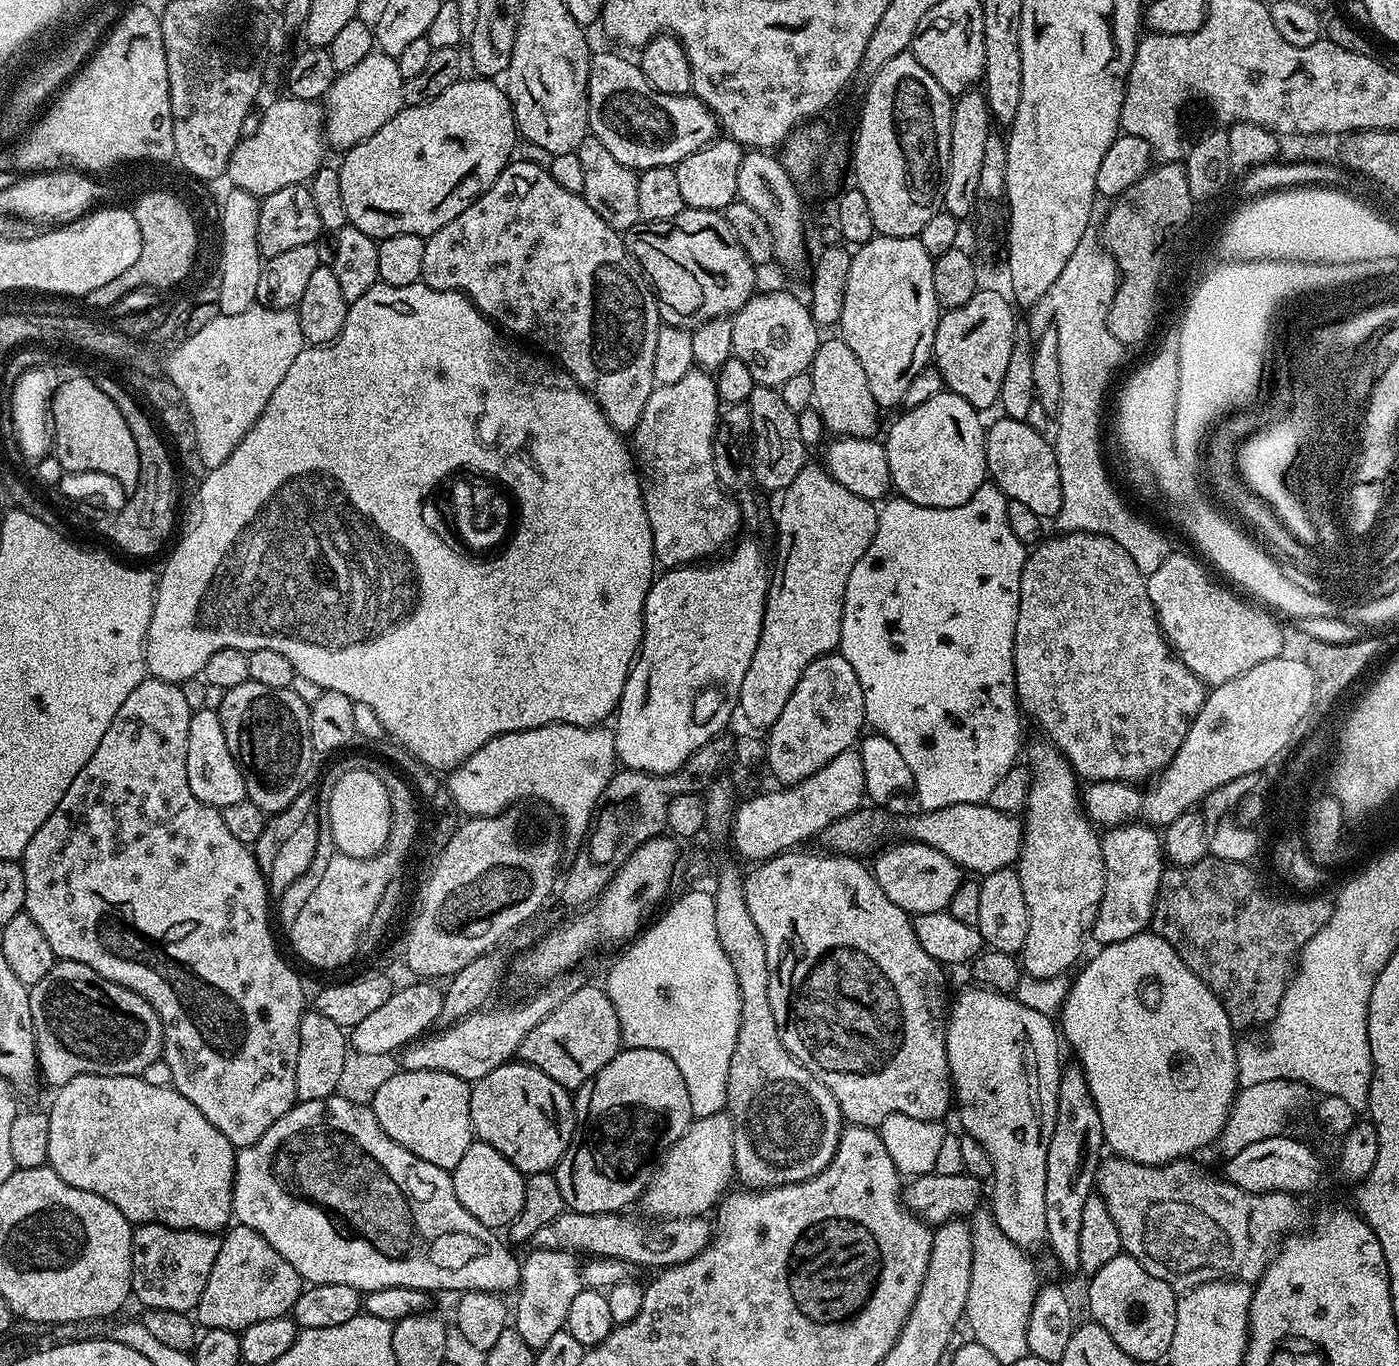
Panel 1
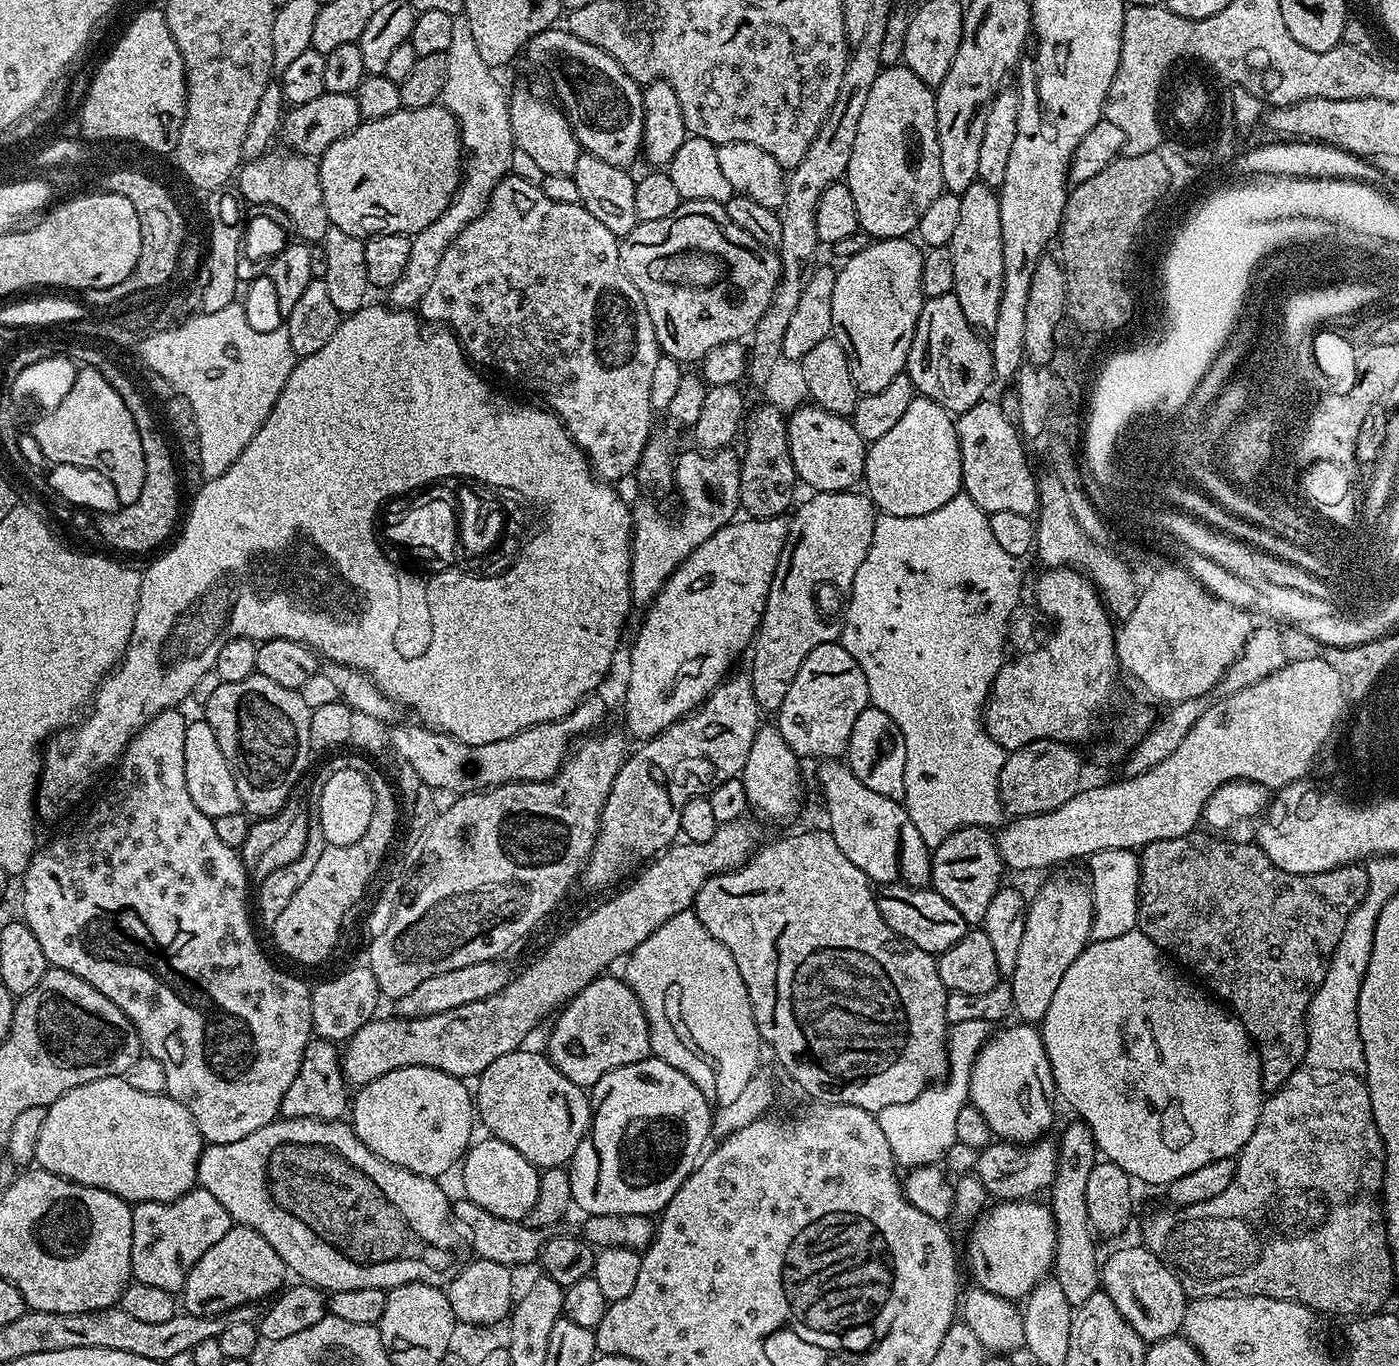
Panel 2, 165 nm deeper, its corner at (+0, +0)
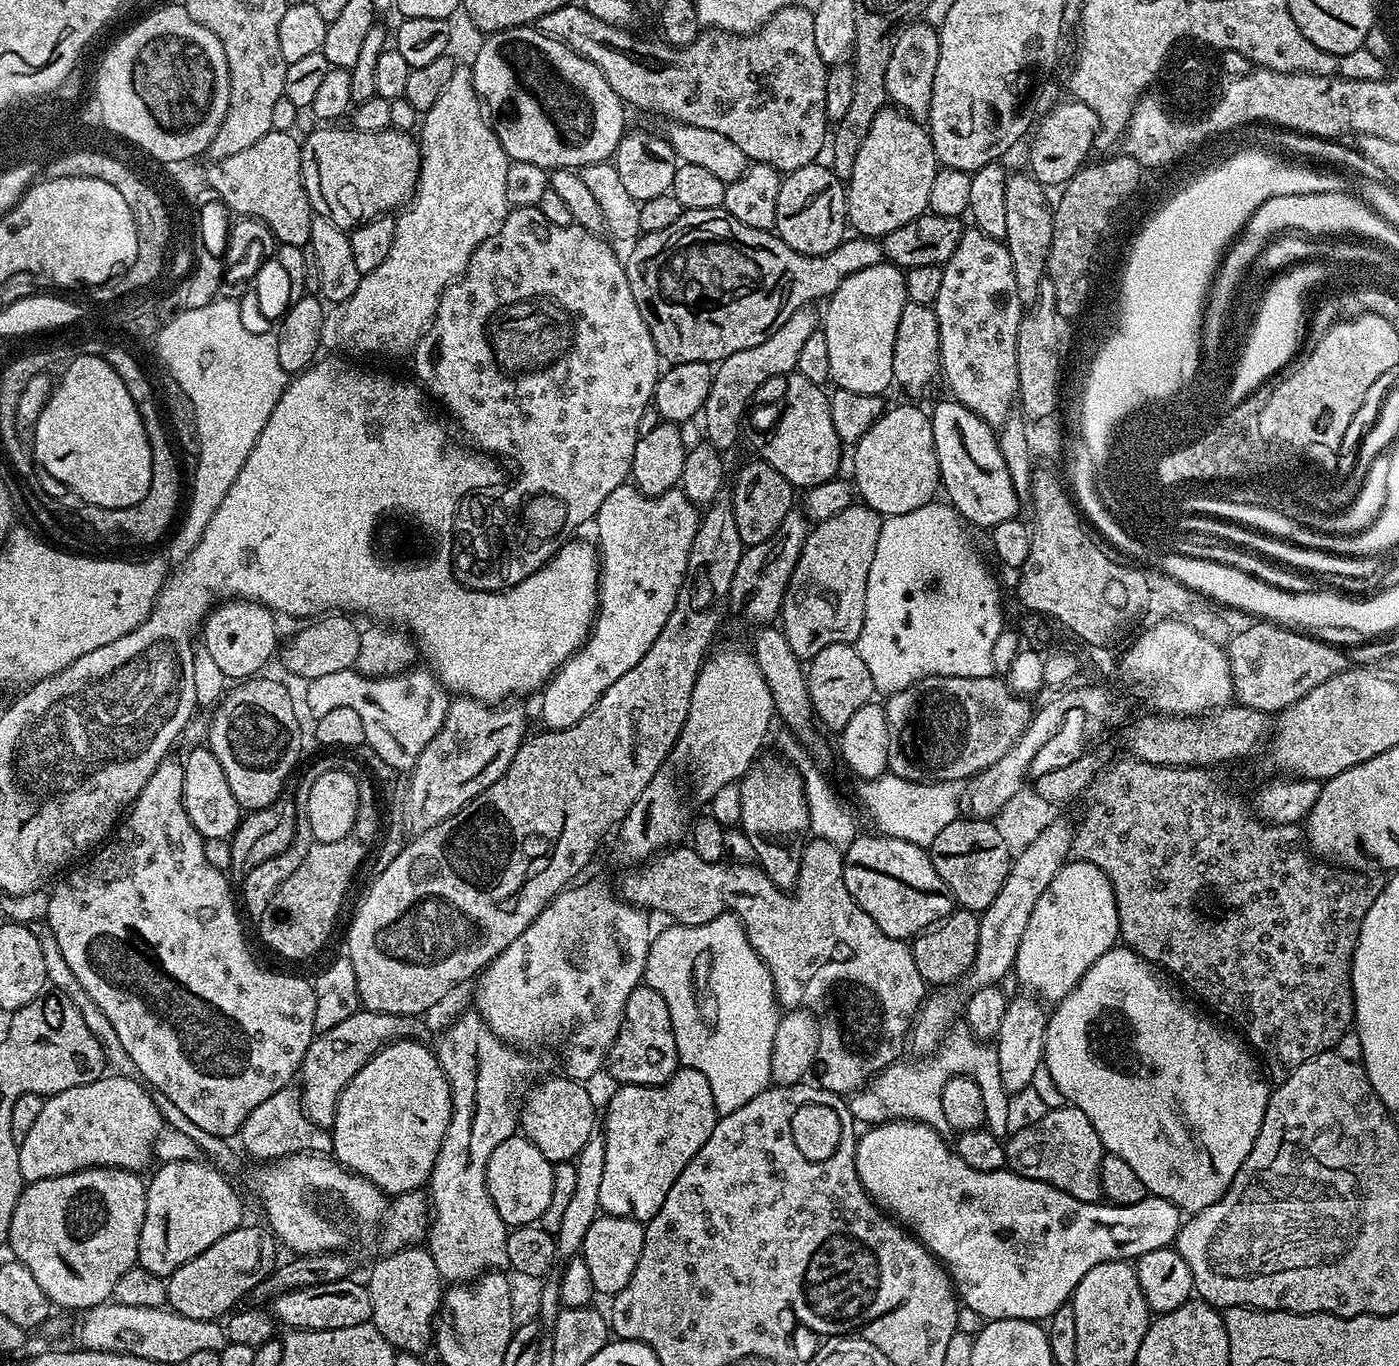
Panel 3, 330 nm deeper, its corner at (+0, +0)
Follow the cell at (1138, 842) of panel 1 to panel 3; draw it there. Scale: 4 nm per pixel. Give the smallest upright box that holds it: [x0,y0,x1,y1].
[1014,860,1120,1002]

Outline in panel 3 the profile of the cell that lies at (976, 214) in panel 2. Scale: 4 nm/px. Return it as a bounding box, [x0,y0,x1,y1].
[934,226,1022,426]

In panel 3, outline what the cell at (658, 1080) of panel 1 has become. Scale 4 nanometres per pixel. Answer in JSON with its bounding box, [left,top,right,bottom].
[600,1069,718,1222]

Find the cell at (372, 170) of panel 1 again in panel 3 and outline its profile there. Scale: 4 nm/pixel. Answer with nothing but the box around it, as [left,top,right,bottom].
[300,126,420,230]

